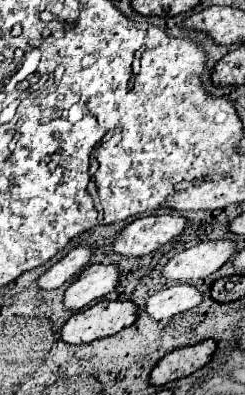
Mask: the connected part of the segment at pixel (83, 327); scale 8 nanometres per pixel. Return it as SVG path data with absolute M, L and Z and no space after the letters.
M98 301L96 305L74 313L64 323L60 335L70 345L90 343L134 325L136 319L138 307L134 301Z

